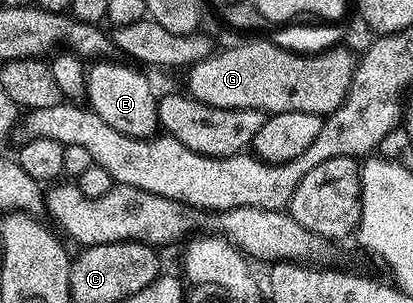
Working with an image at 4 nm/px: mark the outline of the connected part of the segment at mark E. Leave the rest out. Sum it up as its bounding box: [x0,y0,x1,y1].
[86,59,157,137]

